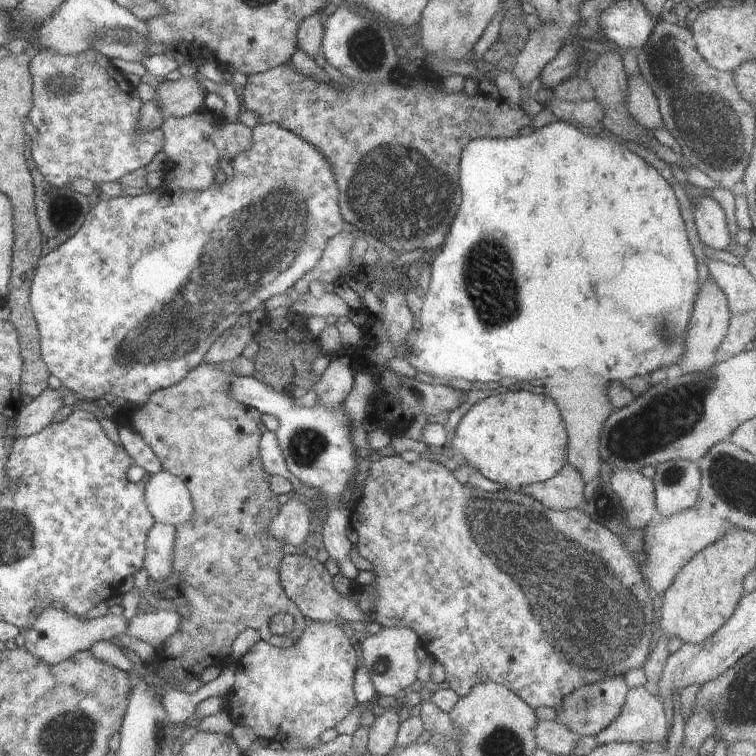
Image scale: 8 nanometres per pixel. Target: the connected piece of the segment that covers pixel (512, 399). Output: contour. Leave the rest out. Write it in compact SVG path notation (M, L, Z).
M511 389L504 394L491 394L483 397L463 415L457 427L450 435L449 454L460 460L460 464L472 465L488 480L507 486L516 484L538 484L555 477L567 462L567 446L569 436L565 422L561 417L557 402L548 394L534 393L526 390Z

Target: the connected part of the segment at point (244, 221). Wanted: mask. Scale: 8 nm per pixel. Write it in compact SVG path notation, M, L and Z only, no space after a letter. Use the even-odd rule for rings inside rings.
M260 122L253 128L252 138L253 145L230 160L234 177L228 179L222 176L205 191L168 193L145 189L144 193L136 196L110 198L98 195L93 199L82 226L66 242L39 258L39 266L36 267L29 290L29 301L38 326L41 360L48 365L49 374L60 380L65 392L73 392L79 398L90 401L105 394L114 394L137 408L146 405L152 393L178 384L189 371L202 364L204 355L215 340L226 329L235 326L241 314L264 310L266 300L286 292L311 271L323 255L328 240L343 231L344 220L338 204L339 188L330 161L299 134L274 123Z

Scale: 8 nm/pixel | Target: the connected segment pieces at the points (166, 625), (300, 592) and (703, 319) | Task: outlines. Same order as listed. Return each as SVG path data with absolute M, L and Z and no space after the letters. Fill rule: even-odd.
M178 608L158 613L137 614L129 620L123 638L140 639L160 651L169 636L176 632L180 622Z
M398 454L381 456L380 460L375 461L370 464L368 476L363 482L363 492L362 498L360 498L360 502L356 502L354 508L354 512L350 512L352 514L352 518L350 518L350 528L358 534L358 552L360 552L360 556L362 558L366 558L366 560L370 560L372 562L372 566L374 566L374 572L376 572L376 588L374 588L374 592L368 592L361 586L354 585L350 592L350 596L344 597L340 596L340 594L334 589L334 586L322 586L322 580L320 580L320 566L312 566L312 560L302 560L302 555L294 554L285 554L284 558L280 561L279 564L279 579L281 585L283 586L284 592L288 598L292 599L292 602L296 603L296 606L300 609L300 612L310 621L334 621L336 624L346 627L344 624L346 622L351 623L356 620L366 620L368 622L373 622L376 620L382 627L389 626L399 626L399 627L408 627L412 628L414 632L418 635L420 645L428 652L429 656L432 656L435 661L440 662L442 666L444 666L444 670L446 673L445 680L450 684L450 689L452 689L459 697L466 696L470 690L473 689L473 686L478 683L483 682L493 682L506 688L509 688L516 696L519 696L528 706L531 706L534 710L539 706L548 706L548 708L555 708L557 710L558 707L561 707L561 702L564 697L569 697L573 690L580 688L583 684L590 684L598 682L599 680L603 680L603 678L611 677L614 675L624 675L629 670L639 668L644 666L648 655L650 654L649 644L650 638L650 630L652 630L652 604L650 604L650 596L649 590L640 572L638 563L636 560L633 561L632 556L630 555L630 551L627 547L624 546L624 543L621 541L621 538L616 536L611 530L608 530L605 526L602 526L600 523L594 522L584 511L580 509L568 509L568 510L554 510L548 508L545 504L542 504L540 501L537 501L535 498L529 497L527 494L524 494L522 491L514 492L508 491L506 489L502 491L494 491L488 492L476 487L472 487L468 482L465 484L460 483L456 477L452 474L452 470L447 468L446 466L438 463L436 461L432 461L430 459L418 459L414 462L407 462L400 457ZM562 610L572 610L570 614L566 614L566 616L570 616L570 618L566 618L566 620L562 620Z
M710 276L700 284L697 299L689 320L687 351L678 363L684 374L708 370L715 362L715 350L726 334L731 310L727 305L726 295Z

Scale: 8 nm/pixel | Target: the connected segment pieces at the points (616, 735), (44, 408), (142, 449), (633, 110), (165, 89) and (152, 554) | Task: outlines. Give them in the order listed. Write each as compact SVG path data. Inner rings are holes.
M642 685L628 689L624 704L615 719L597 735L598 745L606 743L666 743L668 722L664 716L662 702L650 694Z
M62 390L44 392L28 405L23 405L15 416L16 440L18 437L27 437L40 432L45 426L52 423L56 411L62 407Z
M117 426L117 428L122 446L132 457L134 464L144 468L149 475L156 474L163 469L157 454L154 454L154 451L133 426Z
M640 73L627 75L627 93L624 102L628 112L641 127L653 132L663 126L656 95Z
M190 78L177 81L162 81L155 92L155 101L166 117L187 117L198 110L206 94L199 82Z
M154 522L146 537L143 566L150 579L159 581L172 574L175 526Z

